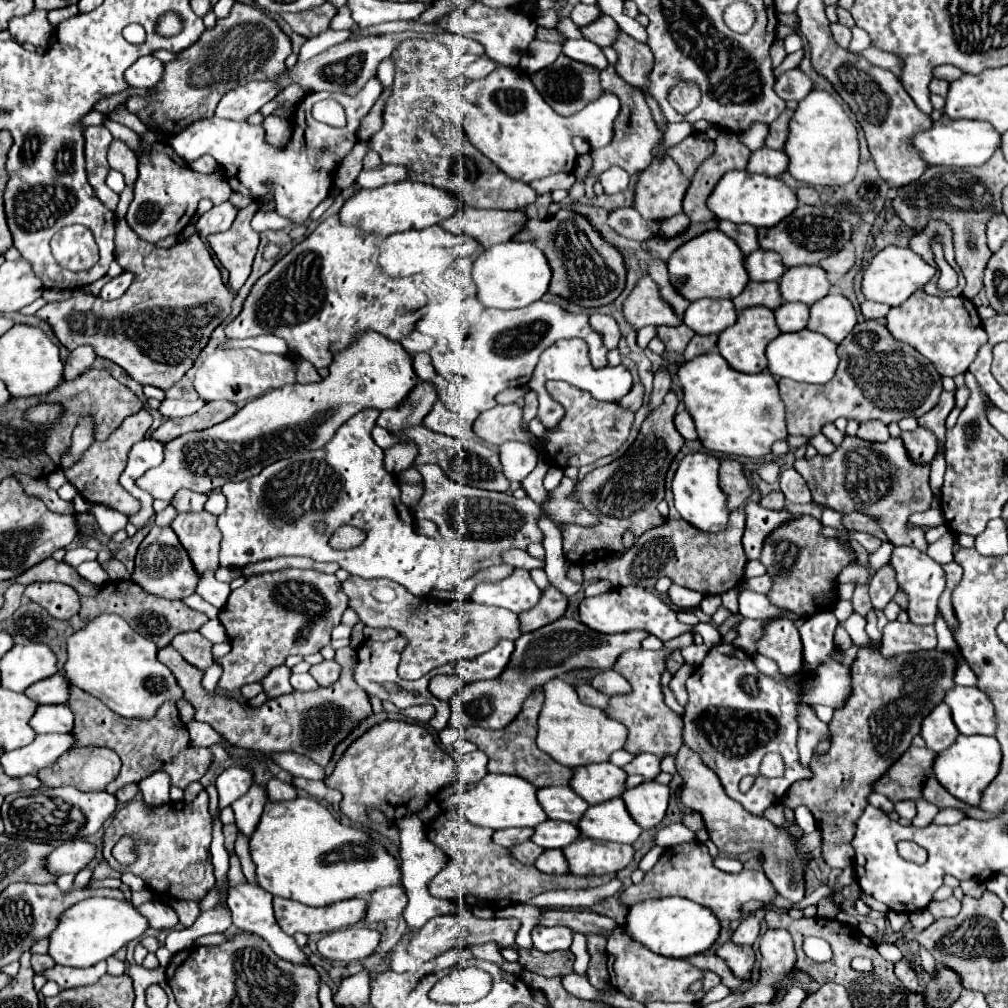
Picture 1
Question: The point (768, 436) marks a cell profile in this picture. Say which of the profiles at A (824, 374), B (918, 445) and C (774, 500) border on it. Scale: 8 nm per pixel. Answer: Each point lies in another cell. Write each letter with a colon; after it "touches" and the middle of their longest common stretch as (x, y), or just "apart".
A: touches (771, 374)
B: apart
C: apart

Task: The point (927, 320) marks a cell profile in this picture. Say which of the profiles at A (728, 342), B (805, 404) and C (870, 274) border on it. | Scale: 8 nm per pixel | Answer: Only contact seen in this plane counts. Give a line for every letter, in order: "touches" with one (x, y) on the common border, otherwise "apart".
A: apart
B: touches (913, 347)
C: touches (906, 298)

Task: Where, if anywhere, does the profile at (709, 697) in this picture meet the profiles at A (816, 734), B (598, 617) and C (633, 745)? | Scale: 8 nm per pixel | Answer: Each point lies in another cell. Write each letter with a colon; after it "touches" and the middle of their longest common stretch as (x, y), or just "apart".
A: touches (796, 737)
B: touches (716, 645)
C: touches (682, 730)

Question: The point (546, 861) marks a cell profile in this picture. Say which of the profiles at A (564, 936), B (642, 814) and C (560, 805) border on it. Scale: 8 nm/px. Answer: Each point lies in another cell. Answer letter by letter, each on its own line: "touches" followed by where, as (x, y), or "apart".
A: apart
B: apart
C: apart

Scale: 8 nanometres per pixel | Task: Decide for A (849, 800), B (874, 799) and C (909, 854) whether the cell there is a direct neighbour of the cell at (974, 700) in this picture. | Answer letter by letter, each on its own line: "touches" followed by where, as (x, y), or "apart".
A: touches (945, 691)
B: apart
C: apart

